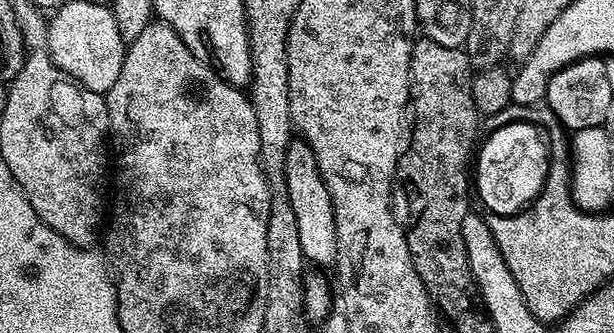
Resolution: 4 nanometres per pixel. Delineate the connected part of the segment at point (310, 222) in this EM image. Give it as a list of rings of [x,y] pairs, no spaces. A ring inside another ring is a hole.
[[[294,139],[289,145],[285,164],[285,182],[287,199],[291,199],[291,208],[295,211],[295,224],[299,227],[299,247],[303,247],[306,262],[310,266],[336,266],[337,232],[335,215],[331,207],[331,195],[327,195],[327,187],[323,183],[323,175],[319,171],[315,153],[303,140]]]

